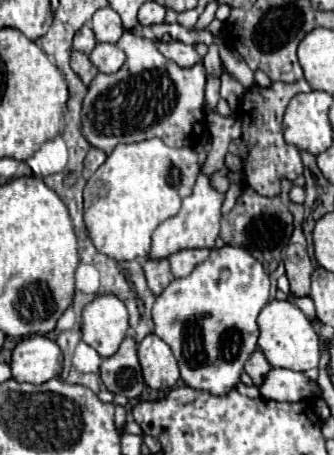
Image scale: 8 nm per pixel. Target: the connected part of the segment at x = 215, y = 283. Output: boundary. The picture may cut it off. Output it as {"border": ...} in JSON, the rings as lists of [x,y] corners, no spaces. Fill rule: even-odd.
{"border":[[[224,245],[222,249],[212,249],[212,251],[210,251],[210,257],[208,257],[204,263],[200,263],[200,265],[192,271],[192,275],[182,277],[182,279],[174,279],[174,281],[156,297],[154,307],[152,307],[152,319],[154,319],[154,325],[156,325],[154,333],[170,345],[170,349],[172,349],[176,361],[178,361],[178,367],[180,367],[180,377],[184,379],[184,383],[186,383],[188,387],[198,389],[198,391],[208,391],[208,393],[212,393],[212,395],[226,395],[226,393],[230,393],[232,389],[238,387],[240,375],[244,373],[244,363],[246,363],[248,357],[256,351],[256,341],[258,341],[258,325],[256,325],[256,319],[258,319],[258,313],[262,311],[262,307],[268,303],[268,299],[270,299],[270,279],[268,279],[268,273],[264,271],[262,263],[260,263],[256,257],[252,257],[244,247]]]}

